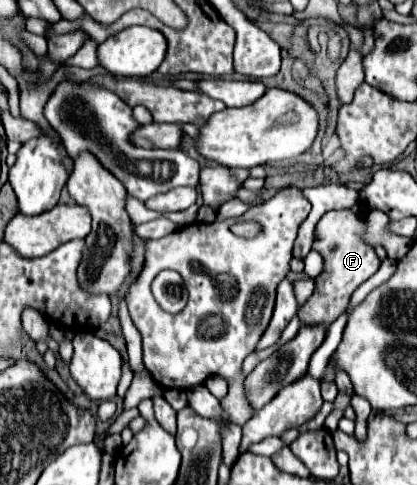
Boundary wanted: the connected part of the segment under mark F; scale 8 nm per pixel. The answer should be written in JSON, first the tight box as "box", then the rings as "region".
{"box":[298,209,382,327],"region":[[[350,209],[328,211],[318,221],[314,249],[322,255],[324,269],[314,279],[314,283],[316,283],[314,293],[298,311],[302,325],[326,325],[328,327],[334,319],[338,319],[346,311],[350,297],[358,289],[358,285],[364,283],[368,277],[372,277],[378,271],[382,261],[374,253],[374,247],[370,247],[364,241],[364,231],[366,231],[364,219],[358,217]]]}

